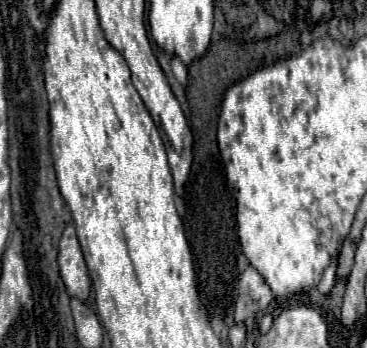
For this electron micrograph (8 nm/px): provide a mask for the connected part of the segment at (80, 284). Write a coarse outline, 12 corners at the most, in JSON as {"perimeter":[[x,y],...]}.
{"perimeter":[[73,224],[59,240],[61,278],[69,296],[87,300],[91,292]]}

